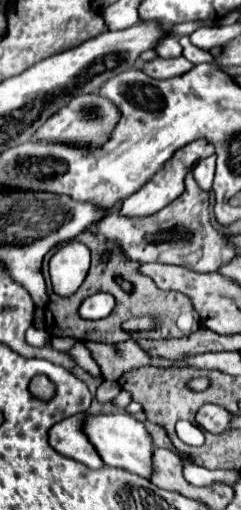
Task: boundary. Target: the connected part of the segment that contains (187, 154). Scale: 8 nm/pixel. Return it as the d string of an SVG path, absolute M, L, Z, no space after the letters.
M196 139L188 145L184 145L182 149L178 149L174 153L174 157L170 161L166 161L166 165L140 189L136 191L134 195L130 195L124 203L122 203L122 209L120 213L122 215L128 215L128 217L146 217L146 215L154 215L158 213L162 207L166 207L170 201L174 201L176 197L180 197L184 193L184 177L188 175L188 171L200 161L200 159L206 159L214 153L214 147L208 145L204 139Z

